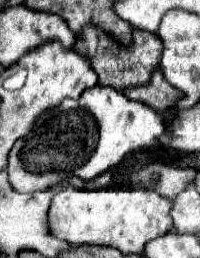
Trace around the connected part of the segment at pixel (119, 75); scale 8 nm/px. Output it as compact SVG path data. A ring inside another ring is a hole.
M86 26L82 34L76 38L74 50L82 54L94 72L98 74L98 84L100 86L110 86L114 90L126 90L126 88L136 88L136 86L146 86L150 82L150 74L158 68L160 64L160 54L162 54L162 40L156 34L134 30L134 38L130 46L120 46L116 44L110 36L106 36L100 28Z

